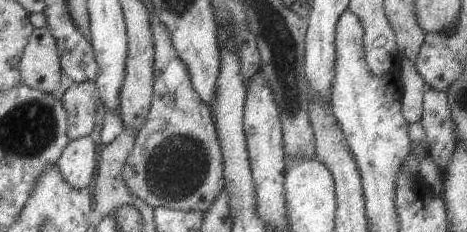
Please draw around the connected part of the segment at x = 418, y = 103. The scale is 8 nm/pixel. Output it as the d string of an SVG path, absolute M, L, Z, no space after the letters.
M407 59L401 60L399 68L402 72L401 82L404 88L403 114L410 123L419 122L424 113L424 94L429 86L419 74L414 62Z

